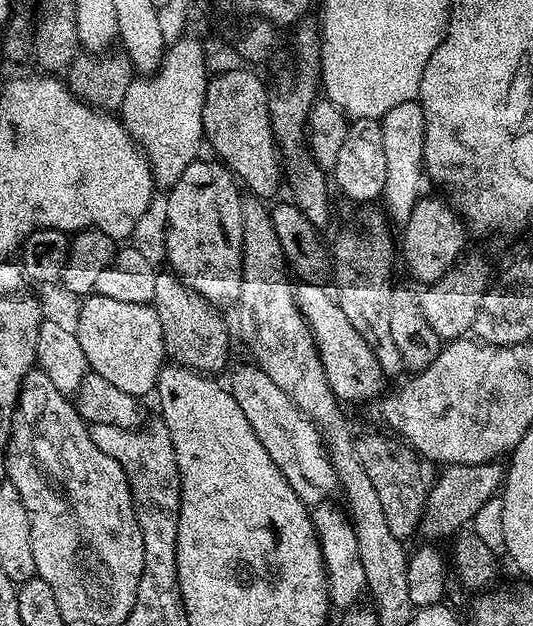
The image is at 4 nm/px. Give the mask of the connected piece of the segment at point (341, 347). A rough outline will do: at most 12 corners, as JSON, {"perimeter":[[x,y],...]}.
{"perimeter":[[299,282],[325,378],[341,402],[378,401],[385,374],[336,297]]}

